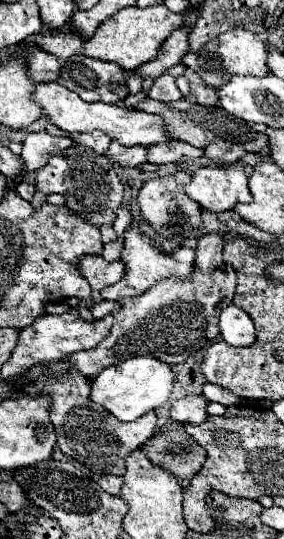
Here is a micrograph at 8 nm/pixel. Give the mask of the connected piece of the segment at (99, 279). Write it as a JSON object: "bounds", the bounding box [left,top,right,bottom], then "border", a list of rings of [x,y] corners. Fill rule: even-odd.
{"bounds":[78,257,124,303],"border":[[[82,257],[82,261],[78,261],[78,271],[90,283],[92,297],[98,303],[100,301],[100,291],[122,279],[124,265],[122,265],[122,261],[108,263],[102,257]]]}

